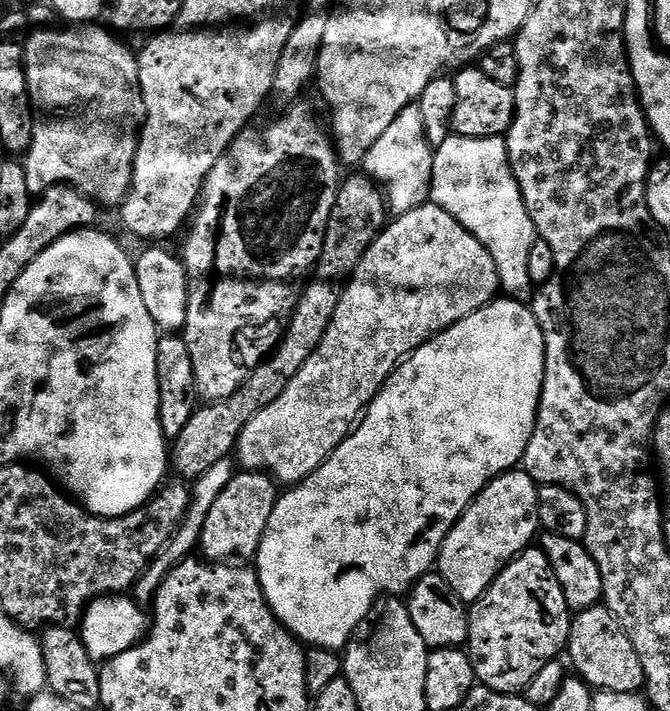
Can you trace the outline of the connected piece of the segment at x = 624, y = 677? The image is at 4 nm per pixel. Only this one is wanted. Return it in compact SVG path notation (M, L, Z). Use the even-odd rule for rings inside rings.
M606 606L587 608L584 612L575 613L572 629L568 635L566 656L572 659L572 664L576 667L575 675L593 690L601 692L640 692L644 688L644 671L638 650L634 650L626 630L620 625L615 614Z

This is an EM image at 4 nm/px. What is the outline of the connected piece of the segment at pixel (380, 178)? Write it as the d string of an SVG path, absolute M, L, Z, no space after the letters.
M419 103L407 104L402 114L398 114L398 118L394 118L394 122L386 126L386 134L382 134L382 138L378 138L378 142L374 142L374 146L370 146L370 150L364 155L362 168L386 189L388 207L396 216L429 203L432 195L434 149L426 138L426 126L422 123Z

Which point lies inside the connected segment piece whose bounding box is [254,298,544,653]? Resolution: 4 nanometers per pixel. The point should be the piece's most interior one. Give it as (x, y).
(458, 413)

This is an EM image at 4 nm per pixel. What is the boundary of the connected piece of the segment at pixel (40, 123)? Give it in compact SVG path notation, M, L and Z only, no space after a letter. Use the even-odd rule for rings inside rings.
M52 26L41 27L25 39L24 81L28 83L28 100L32 103L33 125L32 141L22 163L26 170L26 182L30 186L33 197L38 198L46 190L59 184L66 184L69 188L75 188L83 196L87 196L89 200L96 201L97 205L104 207L105 204L106 207L116 210L132 190L134 158L138 150L139 134L144 118L144 103L140 97L140 83L138 82L140 62L137 53L123 39L117 38L111 31L105 30L103 32L102 29L96 27L100 26L72 26L67 29L69 32L55 32L56 28Z

